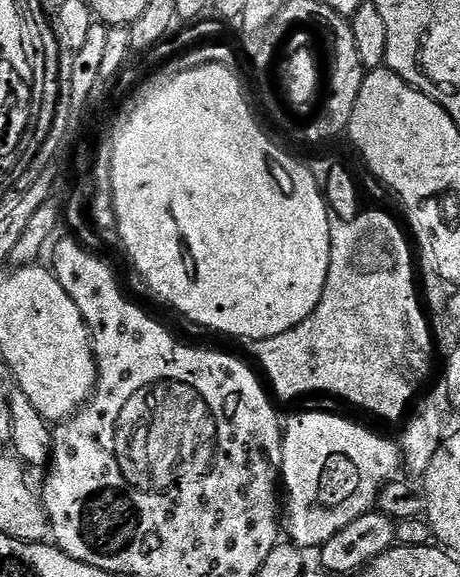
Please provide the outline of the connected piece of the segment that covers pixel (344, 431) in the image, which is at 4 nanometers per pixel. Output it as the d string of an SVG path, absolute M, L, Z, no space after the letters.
M297 414L290 422L286 421L283 426L283 437L281 440L281 464L279 467L279 478L283 483L283 526L289 529L288 537L297 546L302 548L319 548L323 543L331 538L335 532L339 532L351 524L351 520L359 520L359 516L370 513L377 506L377 497L381 494L381 489L389 482L398 477L397 469L403 466L403 450L396 446L389 438L384 438L381 434L376 434L373 430L368 430L365 426L360 426L357 422L352 422L349 418L344 418L341 414Z

